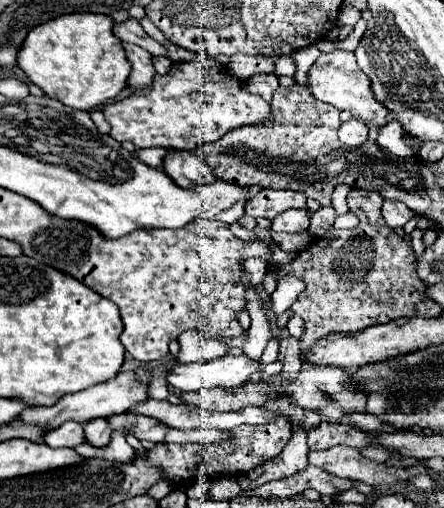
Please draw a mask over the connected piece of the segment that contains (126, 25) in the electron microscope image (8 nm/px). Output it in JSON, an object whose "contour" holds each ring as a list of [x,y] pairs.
{"contour":[[[129,17],[129,19],[123,21],[123,23],[115,23],[115,25],[113,25],[113,33],[115,33],[121,41],[129,41],[129,43],[135,43],[135,45],[147,49],[151,55],[165,55],[165,49],[161,47],[161,43],[155,41],[155,39],[151,39],[151,37],[143,31],[143,27],[139,25],[139,21],[133,19],[133,17]]]}

